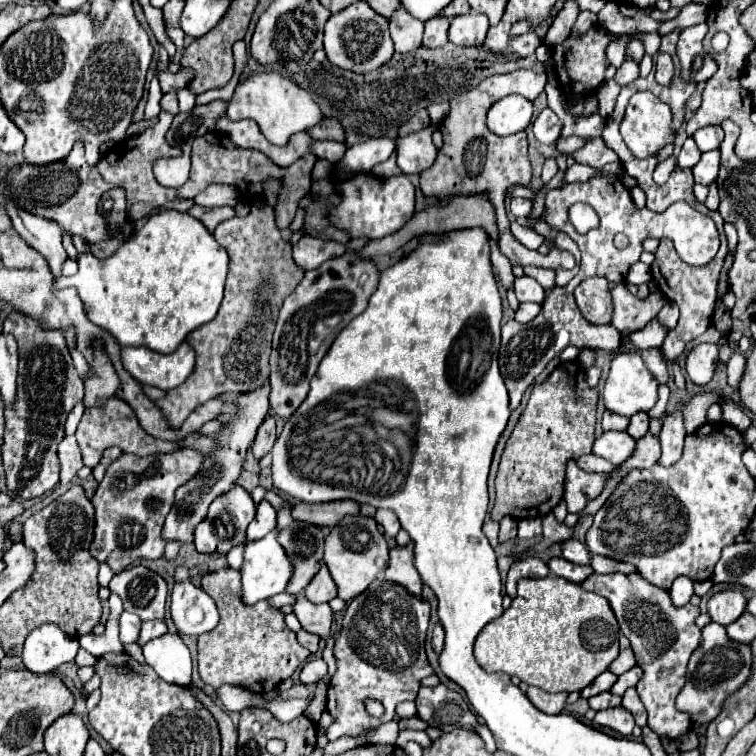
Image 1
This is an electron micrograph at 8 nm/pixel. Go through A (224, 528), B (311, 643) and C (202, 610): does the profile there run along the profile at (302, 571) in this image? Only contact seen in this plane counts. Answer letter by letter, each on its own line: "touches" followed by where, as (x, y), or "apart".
A: apart
B: apart
C: apart

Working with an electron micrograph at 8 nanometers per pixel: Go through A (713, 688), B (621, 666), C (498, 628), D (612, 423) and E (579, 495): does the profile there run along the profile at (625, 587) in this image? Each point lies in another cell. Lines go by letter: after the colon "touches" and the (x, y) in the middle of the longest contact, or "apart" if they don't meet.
A: touches (684, 682)
B: touches (630, 647)
C: touches (607, 601)
D: apart
E: apart

